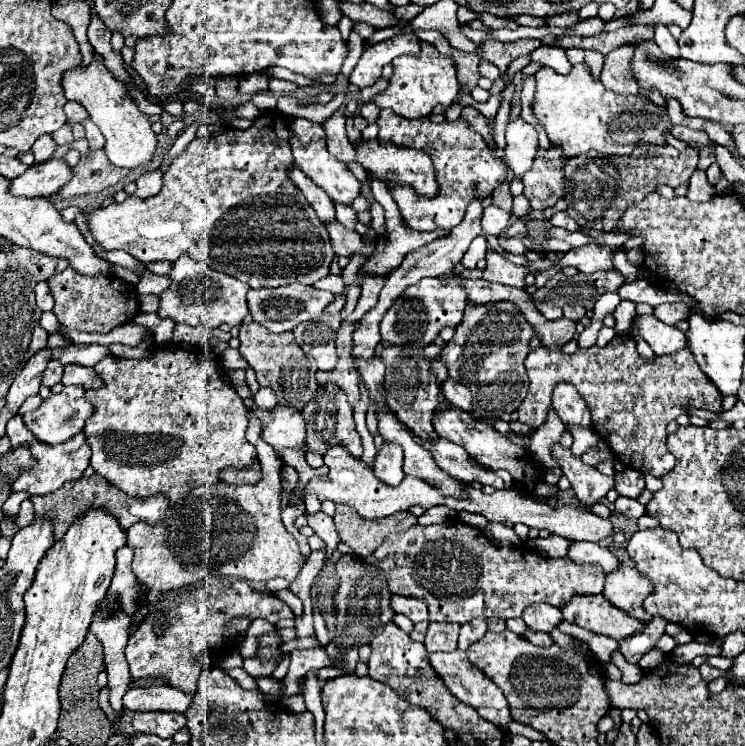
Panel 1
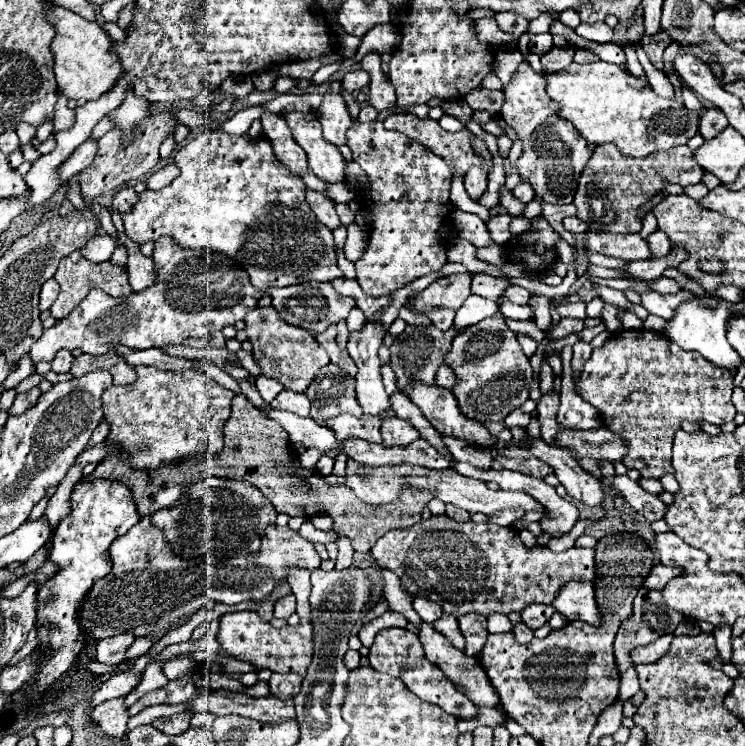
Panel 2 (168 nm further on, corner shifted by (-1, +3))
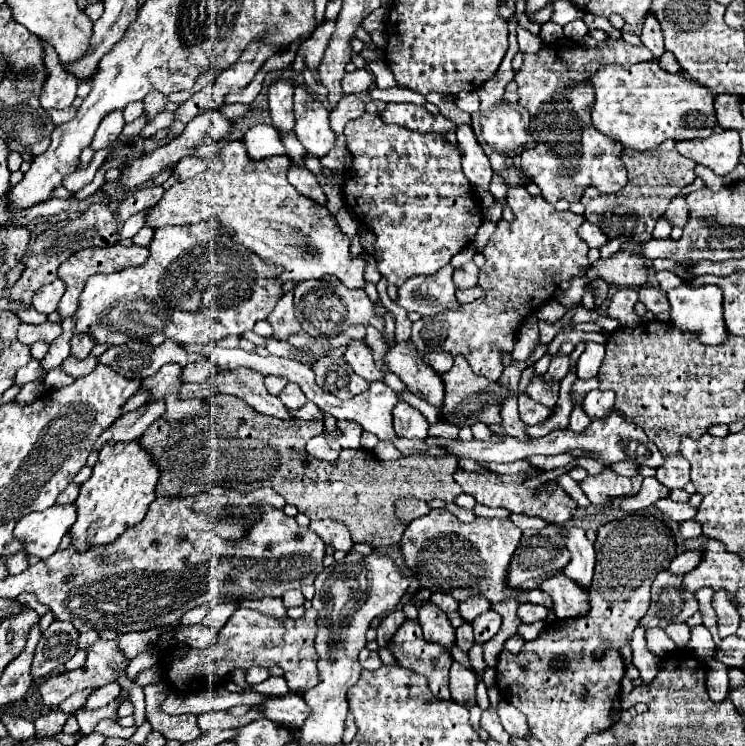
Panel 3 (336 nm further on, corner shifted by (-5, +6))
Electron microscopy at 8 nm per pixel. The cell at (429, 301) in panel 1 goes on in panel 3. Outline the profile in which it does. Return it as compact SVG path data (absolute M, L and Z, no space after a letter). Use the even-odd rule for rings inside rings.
M472 261L460 269L454 269L454 283L458 289L476 287L476 281L478 281L478 267Z

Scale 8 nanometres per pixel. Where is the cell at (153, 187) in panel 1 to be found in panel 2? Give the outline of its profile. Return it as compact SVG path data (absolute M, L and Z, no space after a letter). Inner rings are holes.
M168 164L168 166L160 168L158 172L150 174L150 178L146 178L146 186L148 186L148 190L160 190L160 188L164 188L170 180L174 180L176 174L178 174L178 172L176 172L176 166L174 166L174 164Z

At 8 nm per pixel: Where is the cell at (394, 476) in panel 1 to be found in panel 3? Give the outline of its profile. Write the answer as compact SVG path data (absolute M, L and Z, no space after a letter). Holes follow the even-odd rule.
M398 401L392 415L394 415L394 429L400 437L406 437L406 439L426 439L428 437L430 423L418 409L410 407L404 401Z

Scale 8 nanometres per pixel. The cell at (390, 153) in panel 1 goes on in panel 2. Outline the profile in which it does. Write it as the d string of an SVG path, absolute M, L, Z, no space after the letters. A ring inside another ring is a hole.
M354 122L352 128L346 132L346 136L354 160L360 164L360 168L370 180L370 196L364 200L366 200L366 210L372 218L370 224L372 232L364 256L356 260L356 280L368 296L386 296L388 292L406 286L414 278L436 272L446 264L448 246L438 244L434 234L444 224L444 220L450 222L442 214L442 204L448 204L450 200L448 196L450 196L452 170L432 150L424 148L422 144L416 144L402 132L382 128L382 122L366 122L366 124Z

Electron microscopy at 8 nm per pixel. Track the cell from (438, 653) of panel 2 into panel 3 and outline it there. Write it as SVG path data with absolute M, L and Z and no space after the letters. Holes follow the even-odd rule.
M424 601L418 607L418 623L422 625L426 641L438 643L448 651L452 649L454 629L452 629L448 617L444 613L440 613L440 609L436 609L436 605L432 605L430 601Z

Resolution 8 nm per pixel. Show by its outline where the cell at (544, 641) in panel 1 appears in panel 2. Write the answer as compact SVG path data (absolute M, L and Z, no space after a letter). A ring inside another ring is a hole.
M524 622L516 624L516 626L512 628L512 632L516 634L516 640L518 640L520 644L528 644L528 642L532 642L532 640L534 640L534 630L532 630L532 628L528 628Z

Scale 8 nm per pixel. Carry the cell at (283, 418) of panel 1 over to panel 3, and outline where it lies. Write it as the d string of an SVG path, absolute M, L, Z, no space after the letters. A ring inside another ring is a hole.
M288 383L278 397L280 397L280 401L282 401L288 409L300 409L300 407L308 401L306 395L302 393L302 389L300 389L296 383Z

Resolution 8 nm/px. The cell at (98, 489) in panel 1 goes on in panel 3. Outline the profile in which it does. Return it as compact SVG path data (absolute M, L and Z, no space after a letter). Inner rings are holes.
M214 395L208 401L208 415L198 415L190 421L168 421L160 419L148 427L140 437L144 449L152 453L160 469L160 481L156 495L196 495L210 491L212 487L226 487L238 491L252 491L258 487L272 487L276 493L286 497L288 503L296 505L300 513L310 519L336 519L350 529L354 543L372 543L376 547L398 545L404 533L404 525L394 515L394 501L400 497L418 497L422 501L442 499L452 503L454 497L462 491L454 481L452 473L458 467L454 457L424 457L410 455L398 461L378 461L372 451L354 449L342 451L336 463L320 461L306 453L306 443L316 433L322 433L322 421L298 421L298 419L278 419L254 411L248 403L234 395Z

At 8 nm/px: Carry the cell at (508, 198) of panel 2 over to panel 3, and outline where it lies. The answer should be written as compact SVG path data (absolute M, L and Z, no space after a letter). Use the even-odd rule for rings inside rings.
M524 187L508 189L506 205L514 211L514 221L500 219L482 251L486 263L480 269L478 287L486 293L474 303L460 305L454 311L444 309L412 323L412 341L418 353L426 347L446 353L466 353L466 361L474 373L490 381L500 379L504 371L502 355L512 353L524 321L554 297L562 281L572 281L590 267L586 257L588 245L576 233L584 223L584 215L556 211L544 197L530 195Z

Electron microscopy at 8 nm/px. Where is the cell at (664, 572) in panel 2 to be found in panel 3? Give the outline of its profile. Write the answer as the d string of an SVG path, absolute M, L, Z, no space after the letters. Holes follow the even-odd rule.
M692 549L692 551L682 551L672 563L670 563L670 571L672 573L678 573L678 575L686 575L690 573L692 569L696 569L702 561L702 551L698 549Z

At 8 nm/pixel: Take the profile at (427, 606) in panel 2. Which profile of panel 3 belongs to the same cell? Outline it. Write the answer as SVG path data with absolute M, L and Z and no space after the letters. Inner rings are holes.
M438 591L438 593L432 595L430 601L432 601L434 605L438 605L444 613L454 613L454 611L458 611L458 603L456 603L456 599L454 599L452 595L448 595L448 593Z

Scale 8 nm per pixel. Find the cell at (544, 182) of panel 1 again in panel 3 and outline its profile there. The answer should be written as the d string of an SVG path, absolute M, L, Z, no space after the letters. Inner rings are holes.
M564 39L558 43L544 43L538 53L524 55L522 69L516 73L516 83L518 83L518 95L520 95L520 105L528 109L530 113L530 127L534 127L532 139L536 139L536 149L524 151L522 153L522 171L524 175L540 187L542 197L548 203L556 203L558 199L566 199L570 203L580 201L582 193L586 187L598 187L602 193L618 193L626 183L626 167L620 159L624 145L618 139L612 139L604 133L598 133L598 129L592 125L590 111L594 105L594 87L590 85L590 77L600 69L604 61L620 61L620 63L639 63L653 59L652 53L644 45L630 45L622 39L606 39L600 41L594 49L582 47L576 41Z

